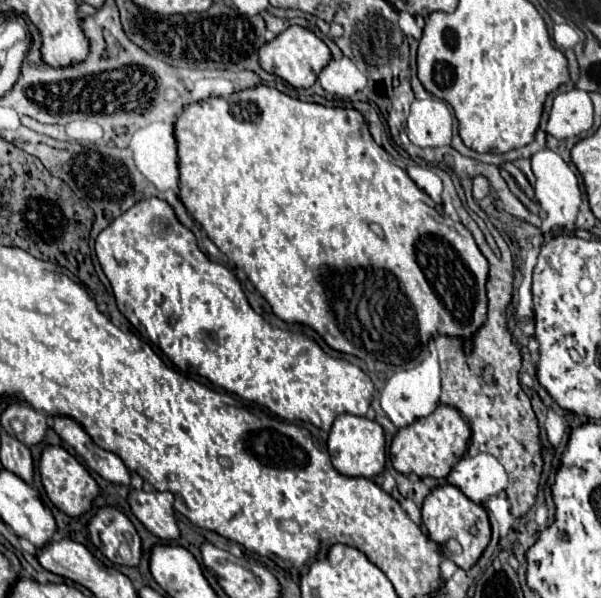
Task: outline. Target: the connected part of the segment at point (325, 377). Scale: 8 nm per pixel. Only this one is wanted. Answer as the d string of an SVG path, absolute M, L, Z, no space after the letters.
M150 197L130 207L100 231L94 249L112 285L120 313L134 327L144 329L182 373L206 377L246 401L268 407L284 421L310 421L324 431L330 431L334 419L342 413L366 415L372 399L370 377L360 367L326 355L308 337L270 327L246 301L236 275L200 251L194 233L176 219L174 209L164 199Z

